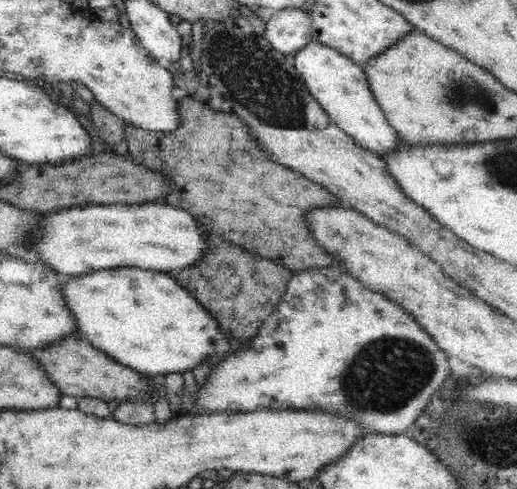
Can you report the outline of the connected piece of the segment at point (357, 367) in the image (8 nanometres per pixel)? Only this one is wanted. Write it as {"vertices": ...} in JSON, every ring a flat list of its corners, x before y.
{"vertices":[[342,265,310,268,298,271,290,277,288,287,282,295,282,299,276,311,272,311,264,323,260,325,257,333,249,341,248,347,238,349,236,353,224,357,220,363,212,365,206,372,206,381,197,383,196,401,198,412,189,415,207,414,208,412,251,412,260,408,292,408,292,410,322,410,334,414,344,414,354,418,358,424,362,424,366,430,374,431,376,434,402,434,406,431,420,415,422,409,430,403,430,397,442,387,442,381,450,375,449,355,436,345,434,338,420,326,412,314,406,312,402,305,395,303,393,299,380,293,374,292,356,278,350,276]]}

